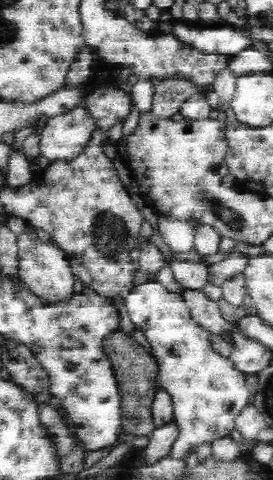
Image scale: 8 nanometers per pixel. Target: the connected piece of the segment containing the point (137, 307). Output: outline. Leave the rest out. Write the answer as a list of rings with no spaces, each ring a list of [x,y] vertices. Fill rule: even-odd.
[[[151,280],[133,288],[125,297],[125,308],[131,322],[137,328],[138,335],[157,359],[158,385],[169,391],[172,398],[174,419],[179,423],[181,432],[170,454],[175,457],[187,457],[193,446],[218,438],[235,436],[235,418],[249,404],[249,398],[253,393],[247,386],[248,374],[237,369],[228,356],[215,352],[210,341],[210,332],[193,320],[183,298],[168,292],[163,284]]]

